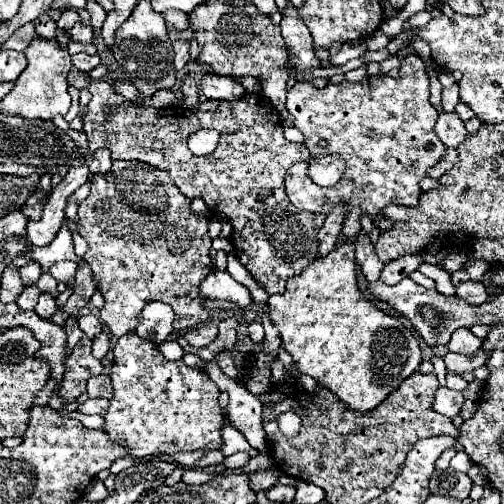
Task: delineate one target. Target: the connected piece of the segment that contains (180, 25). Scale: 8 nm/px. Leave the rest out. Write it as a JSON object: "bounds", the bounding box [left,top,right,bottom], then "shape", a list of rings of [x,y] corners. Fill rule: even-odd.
{"bounds":[163,10,189,32],"shape":[[[165,10],[163,12],[163,18],[165,18],[165,24],[167,24],[167,30],[177,30],[177,32],[181,32],[181,30],[187,30],[187,24],[189,24],[189,20],[187,20],[187,14],[185,12],[177,12],[177,10]]]}

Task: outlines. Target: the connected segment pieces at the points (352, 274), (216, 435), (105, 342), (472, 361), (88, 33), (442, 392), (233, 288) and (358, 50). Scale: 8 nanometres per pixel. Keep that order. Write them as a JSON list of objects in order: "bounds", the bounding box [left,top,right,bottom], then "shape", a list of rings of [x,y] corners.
[{"bounds":[269,240,421,412],"shape":[[[339,240],[339,244],[327,256],[315,258],[301,274],[289,278],[283,294],[269,298],[269,316],[279,330],[285,350],[293,356],[293,362],[297,362],[301,374],[313,376],[319,386],[329,388],[353,410],[369,412],[369,408],[381,404],[419,368],[421,348],[413,330],[407,328],[401,318],[383,312],[373,300],[367,298],[367,294],[361,292],[355,268],[355,242]]]},{"bounds":[103,334,223,458],"shape":[[[137,334],[121,336],[113,348],[113,356],[109,374],[113,396],[103,426],[109,440],[123,444],[137,458],[149,454],[221,450],[223,412],[217,400],[219,388],[205,370],[189,368],[183,360],[165,360],[155,344],[141,340]]]},{"bounds":[93,332,111,358],"shape":[[[101,332],[95,340],[93,340],[93,356],[95,358],[105,358],[105,354],[109,352],[109,342],[111,342],[111,338],[109,338],[109,334],[105,334],[105,332]]]},{"bounds":[443,346,489,374],"shape":[[[481,346],[475,356],[463,356],[463,354],[447,352],[447,356],[445,356],[443,360],[445,360],[445,364],[447,364],[447,372],[463,374],[463,372],[473,372],[475,368],[483,366],[483,364],[487,362],[487,358],[489,358],[489,354],[487,354],[485,348]]]},{"bounds":[71,22,93,42],"shape":[[[81,22],[75,24],[75,28],[71,30],[71,38],[77,42],[91,42],[93,38],[93,28],[91,26],[83,26]]]},{"bounds":[433,388,465,418],"shape":[[[437,388],[435,398],[433,398],[433,410],[447,418],[453,418],[459,414],[463,402],[465,402],[465,398],[461,392],[455,392],[449,388]]]},{"bounds":[201,270,253,308],"shape":[[[215,270],[205,282],[201,282],[201,294],[211,300],[229,300],[235,302],[239,308],[247,308],[253,304],[253,298],[245,286],[241,286],[229,272]]]},{"bounds":[329,42,365,66],"shape":[[[353,42],[353,44],[343,44],[343,48],[339,50],[339,54],[335,56],[329,56],[329,62],[339,66],[339,64],[345,64],[347,60],[351,58],[359,58],[365,54],[365,42]]]}]

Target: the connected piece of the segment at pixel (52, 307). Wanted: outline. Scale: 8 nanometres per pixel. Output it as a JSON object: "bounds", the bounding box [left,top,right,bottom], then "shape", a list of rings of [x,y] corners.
{"bounds":[35,294,57,320],"shape":[[[41,294],[39,296],[39,302],[37,302],[37,306],[35,306],[35,312],[43,318],[43,320],[51,320],[51,316],[57,312],[57,302],[55,302],[55,298],[51,296],[51,294]]]}

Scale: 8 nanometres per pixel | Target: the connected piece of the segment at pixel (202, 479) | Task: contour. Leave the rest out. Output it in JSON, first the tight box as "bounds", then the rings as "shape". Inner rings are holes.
{"bounds":[183,468,215,485],"shape":[[[203,468],[203,470],[186,470],[183,474],[183,482],[189,485],[200,485],[205,484],[213,476],[215,474],[211,474],[209,468]]]}

